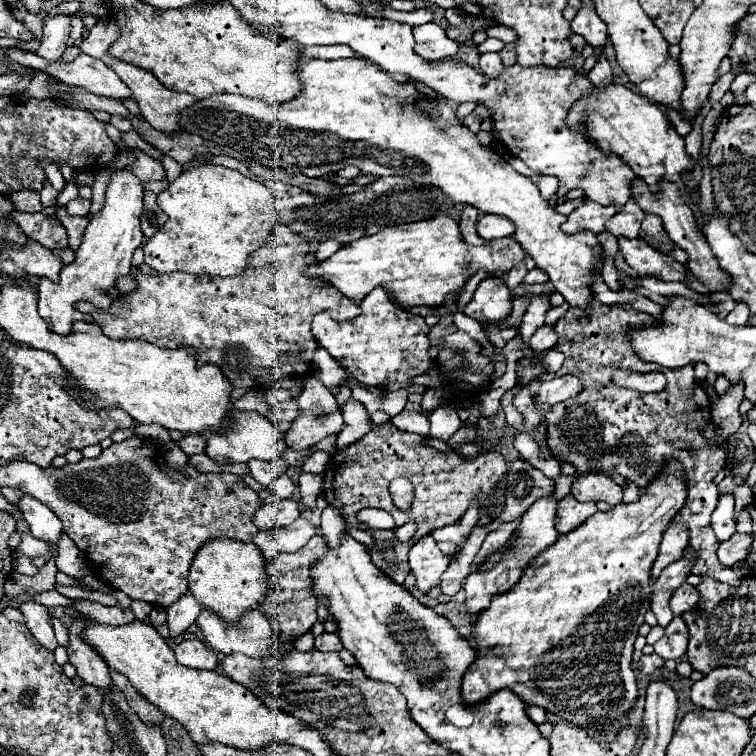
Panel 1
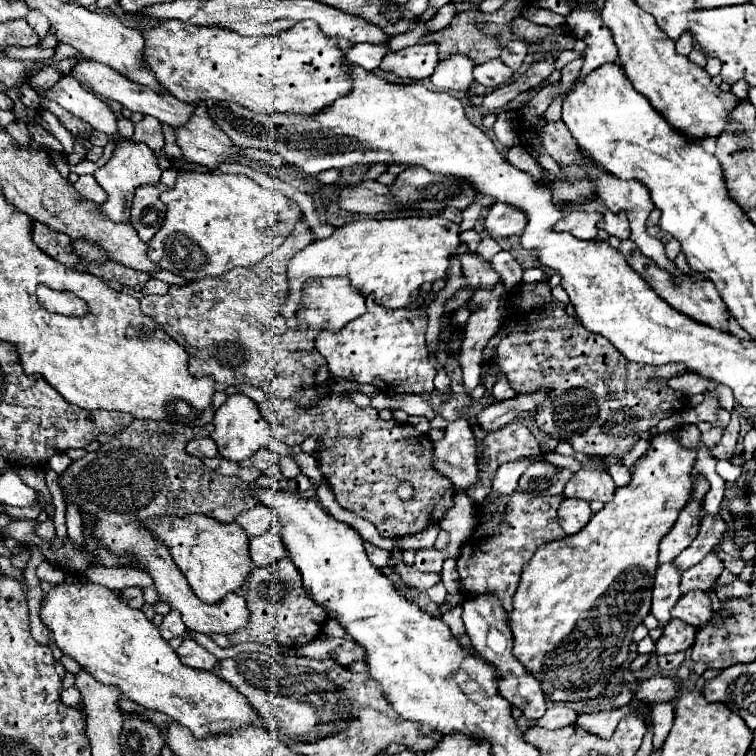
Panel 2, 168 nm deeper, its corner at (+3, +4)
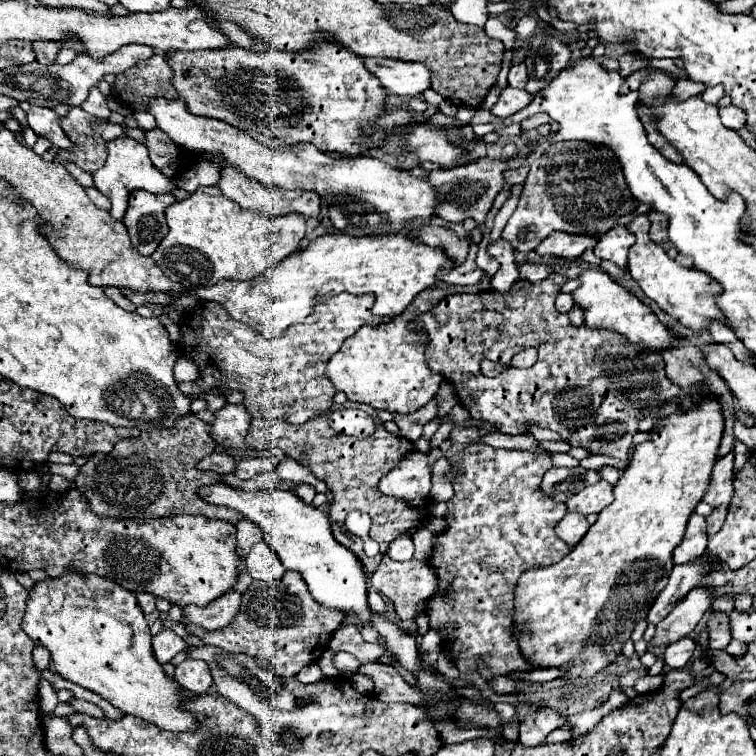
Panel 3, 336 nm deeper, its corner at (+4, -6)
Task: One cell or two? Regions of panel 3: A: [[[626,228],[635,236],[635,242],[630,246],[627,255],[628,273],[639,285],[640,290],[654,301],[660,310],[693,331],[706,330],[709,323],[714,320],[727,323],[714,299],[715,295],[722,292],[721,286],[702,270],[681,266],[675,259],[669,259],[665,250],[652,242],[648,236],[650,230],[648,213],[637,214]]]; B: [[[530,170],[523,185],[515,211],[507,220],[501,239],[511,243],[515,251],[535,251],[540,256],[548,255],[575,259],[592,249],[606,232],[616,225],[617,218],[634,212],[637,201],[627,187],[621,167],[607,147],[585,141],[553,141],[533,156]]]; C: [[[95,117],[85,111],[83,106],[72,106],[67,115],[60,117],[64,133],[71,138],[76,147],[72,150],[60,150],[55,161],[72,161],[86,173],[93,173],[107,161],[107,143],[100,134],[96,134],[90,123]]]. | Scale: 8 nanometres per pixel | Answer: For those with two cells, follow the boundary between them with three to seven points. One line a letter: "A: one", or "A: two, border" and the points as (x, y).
A: one
B: two, border (597, 239), (582, 233), (568, 233), (555, 230), (535, 250)
C: one

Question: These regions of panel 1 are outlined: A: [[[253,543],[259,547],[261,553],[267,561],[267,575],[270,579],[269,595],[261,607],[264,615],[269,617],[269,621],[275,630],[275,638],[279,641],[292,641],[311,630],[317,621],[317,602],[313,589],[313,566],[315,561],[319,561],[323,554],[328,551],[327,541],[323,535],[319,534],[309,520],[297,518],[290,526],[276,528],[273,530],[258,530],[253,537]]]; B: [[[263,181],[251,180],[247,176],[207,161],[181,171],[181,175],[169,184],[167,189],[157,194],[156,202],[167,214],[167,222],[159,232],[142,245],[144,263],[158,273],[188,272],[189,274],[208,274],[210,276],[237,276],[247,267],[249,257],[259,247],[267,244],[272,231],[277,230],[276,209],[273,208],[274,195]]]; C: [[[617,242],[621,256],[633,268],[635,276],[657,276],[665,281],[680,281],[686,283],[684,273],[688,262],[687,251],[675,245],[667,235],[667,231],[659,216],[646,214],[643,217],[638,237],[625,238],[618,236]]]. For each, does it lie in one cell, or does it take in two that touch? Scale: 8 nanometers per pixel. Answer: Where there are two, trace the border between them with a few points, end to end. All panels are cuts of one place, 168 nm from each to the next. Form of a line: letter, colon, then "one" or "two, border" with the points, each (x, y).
A: two, border (318, 533), (316, 532), (296, 551), (278, 553), (268, 563)
B: one
C: two, border (638, 237), (642, 237), (659, 251), (668, 254), (685, 265)

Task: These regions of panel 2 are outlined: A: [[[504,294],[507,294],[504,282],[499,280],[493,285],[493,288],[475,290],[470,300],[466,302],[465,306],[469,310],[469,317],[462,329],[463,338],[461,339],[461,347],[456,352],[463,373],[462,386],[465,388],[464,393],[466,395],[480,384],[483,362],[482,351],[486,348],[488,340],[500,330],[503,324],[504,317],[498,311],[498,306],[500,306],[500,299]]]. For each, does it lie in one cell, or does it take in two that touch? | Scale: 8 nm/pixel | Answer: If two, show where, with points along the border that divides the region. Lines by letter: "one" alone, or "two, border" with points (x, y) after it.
A: one

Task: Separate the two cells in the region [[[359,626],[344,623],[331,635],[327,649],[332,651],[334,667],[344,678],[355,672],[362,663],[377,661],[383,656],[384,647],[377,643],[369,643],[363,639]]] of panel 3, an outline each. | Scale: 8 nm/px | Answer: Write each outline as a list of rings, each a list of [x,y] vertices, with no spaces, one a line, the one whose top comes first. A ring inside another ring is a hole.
[[[344,623],[331,635],[327,649],[333,653],[345,651],[352,654],[361,663],[374,662],[383,656],[384,647],[377,643],[369,643],[363,639],[359,626]]]
[[[343,650],[334,653],[332,655],[332,660],[334,667],[338,669],[339,675],[342,678],[348,678],[349,674],[355,672],[355,670],[357,670],[362,664],[357,658],[355,658],[355,656]]]

